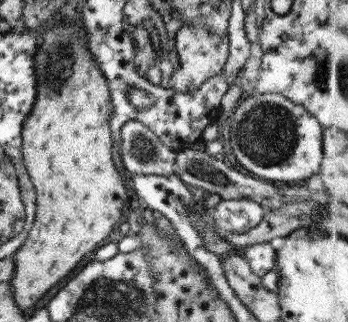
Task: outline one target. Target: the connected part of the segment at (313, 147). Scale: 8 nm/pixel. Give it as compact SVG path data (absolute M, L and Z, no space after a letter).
M280 94L247 95L230 112L229 142L236 162L255 177L277 184L290 181L312 183L320 170L323 152L321 151L321 127L313 115L302 106L292 103Z

